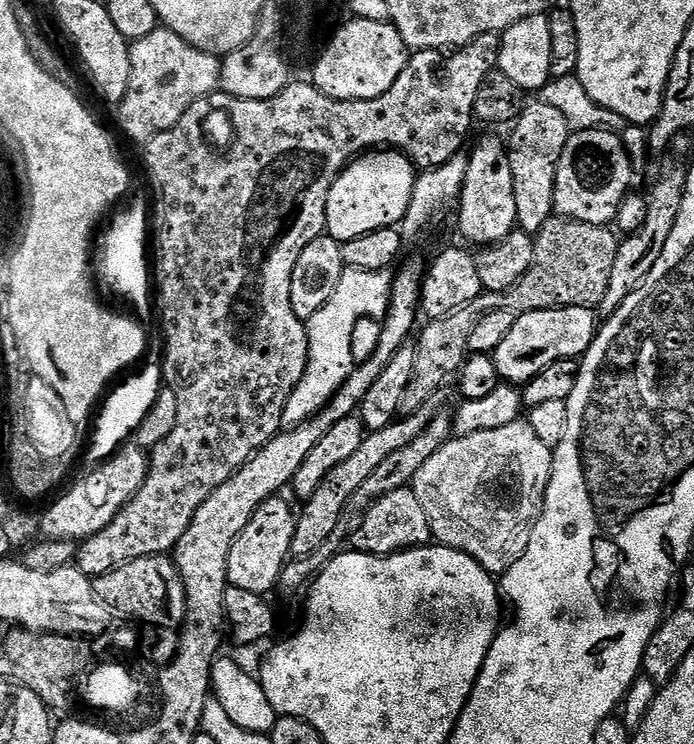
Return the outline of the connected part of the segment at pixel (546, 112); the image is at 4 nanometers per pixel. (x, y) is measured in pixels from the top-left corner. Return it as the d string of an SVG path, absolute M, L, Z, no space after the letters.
M534 100L525 105L523 113L515 121L511 129L512 136L508 138L508 157L510 158L511 173L514 174L515 214L519 229L533 236L540 231L542 226L553 217L555 204L553 194L556 192L557 164L561 160L562 150L572 133L567 116L561 110L550 106L548 103Z

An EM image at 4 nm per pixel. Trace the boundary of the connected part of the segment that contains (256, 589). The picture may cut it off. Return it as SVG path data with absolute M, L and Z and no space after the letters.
M283 495L272 496L246 522L246 530L238 534L234 546L230 550L228 563L228 583L238 590L250 590L254 594L264 596L271 588L275 589L280 583L280 575L284 566L292 556L292 543L296 529L297 509L291 508L284 501Z

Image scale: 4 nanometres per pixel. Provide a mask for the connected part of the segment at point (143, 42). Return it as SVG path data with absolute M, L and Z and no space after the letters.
M163 26L156 28L154 34L146 34L146 38L138 38L130 44L130 86L126 90L126 98L118 106L120 112L120 128L132 140L147 142L155 138L162 130L170 130L194 102L211 97L220 87L219 55L203 52L196 48L186 38L174 34Z

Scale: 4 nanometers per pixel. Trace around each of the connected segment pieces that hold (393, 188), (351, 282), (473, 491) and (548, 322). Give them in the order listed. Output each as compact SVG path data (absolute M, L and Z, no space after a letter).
M372 150L351 161L328 192L326 232L341 242L374 230L395 228L408 213L417 169L403 152Z
M345 267L342 282L334 290L334 298L306 321L308 329L308 365L302 374L302 382L294 386L294 394L282 410L282 422L285 429L299 428L302 422L312 419L328 407L334 394L352 374L354 363L351 356L351 334L359 319L383 321L388 313L393 273L385 270L371 272Z
M523 419L515 420L510 426L447 440L410 485L418 502L422 502L422 510L426 510L432 540L474 558L493 578L503 577L526 554L526 546L530 546L532 526L544 509L546 490L550 486L553 455L554 449L541 442L538 434L534 434L534 426Z
M566 306L550 310L534 310L517 315L514 326L497 346L494 359L501 381L513 386L527 386L546 366L559 360L583 357L598 331L598 319L591 307Z

